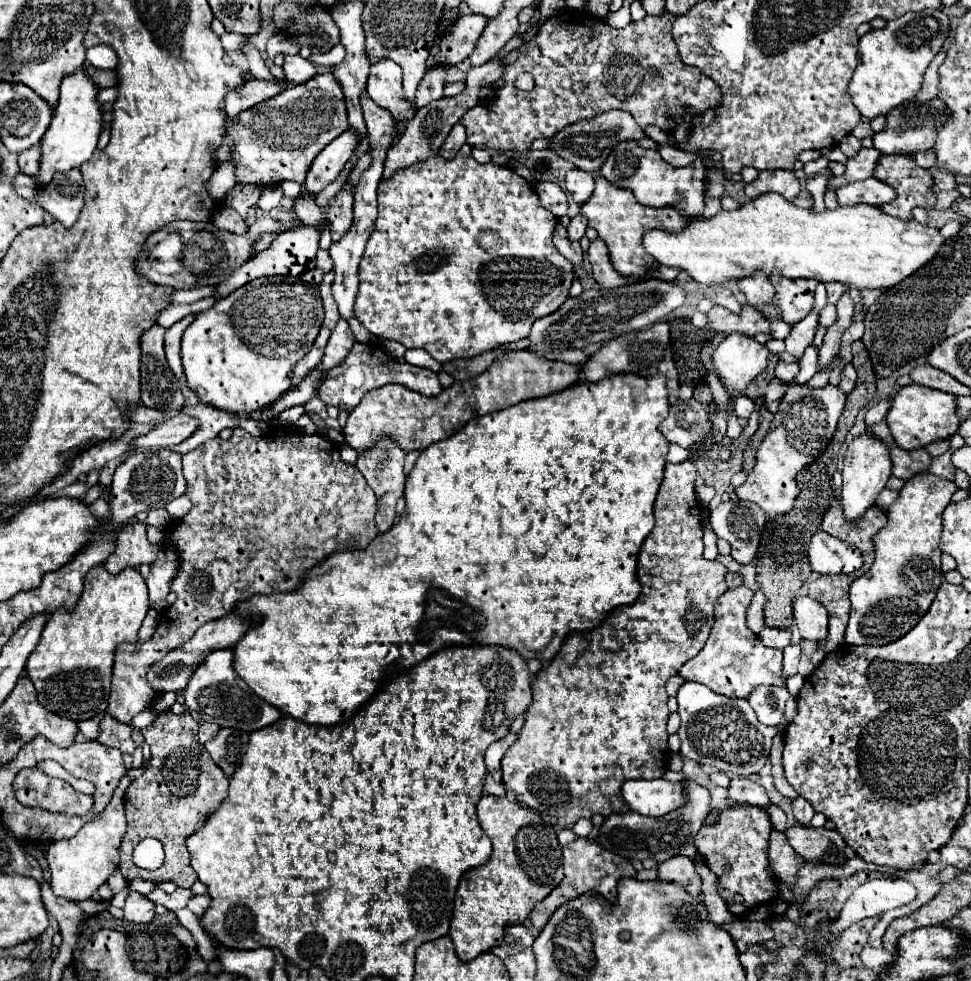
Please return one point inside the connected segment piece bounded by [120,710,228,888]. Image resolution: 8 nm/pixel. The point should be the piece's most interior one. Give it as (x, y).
(169, 801)

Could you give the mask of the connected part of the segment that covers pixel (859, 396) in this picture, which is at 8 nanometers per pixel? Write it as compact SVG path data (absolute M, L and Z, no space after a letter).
M856 340L852 344L852 354L854 354L852 364L858 372L858 380L856 380L856 388L848 394L846 408L840 416L838 430L834 436L846 436L848 430L854 426L858 412L876 396L876 374L874 374L874 368L870 366L870 356L866 354L862 340Z

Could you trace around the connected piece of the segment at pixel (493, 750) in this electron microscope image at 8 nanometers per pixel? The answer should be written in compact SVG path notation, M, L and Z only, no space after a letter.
M509 733L506 737L498 742L494 742L488 750L486 750L486 768L492 774L492 778L496 782L502 782L502 770L500 770L500 758L504 756L506 750L517 740L518 735Z

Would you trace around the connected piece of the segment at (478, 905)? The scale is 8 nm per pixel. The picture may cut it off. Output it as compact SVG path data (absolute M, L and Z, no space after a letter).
M482 794L478 802L478 820L486 836L492 840L492 854L484 866L472 868L462 874L456 898L454 912L450 922L450 938L454 942L456 954L460 960L474 960L478 954L488 952L492 946L498 946L504 938L504 926L522 924L528 912L534 908L538 900L548 896L552 888L556 888L562 880L562 848L556 838L554 826L544 824L542 816L526 806L518 806L518 802L508 800L506 796L498 798L492 794Z

